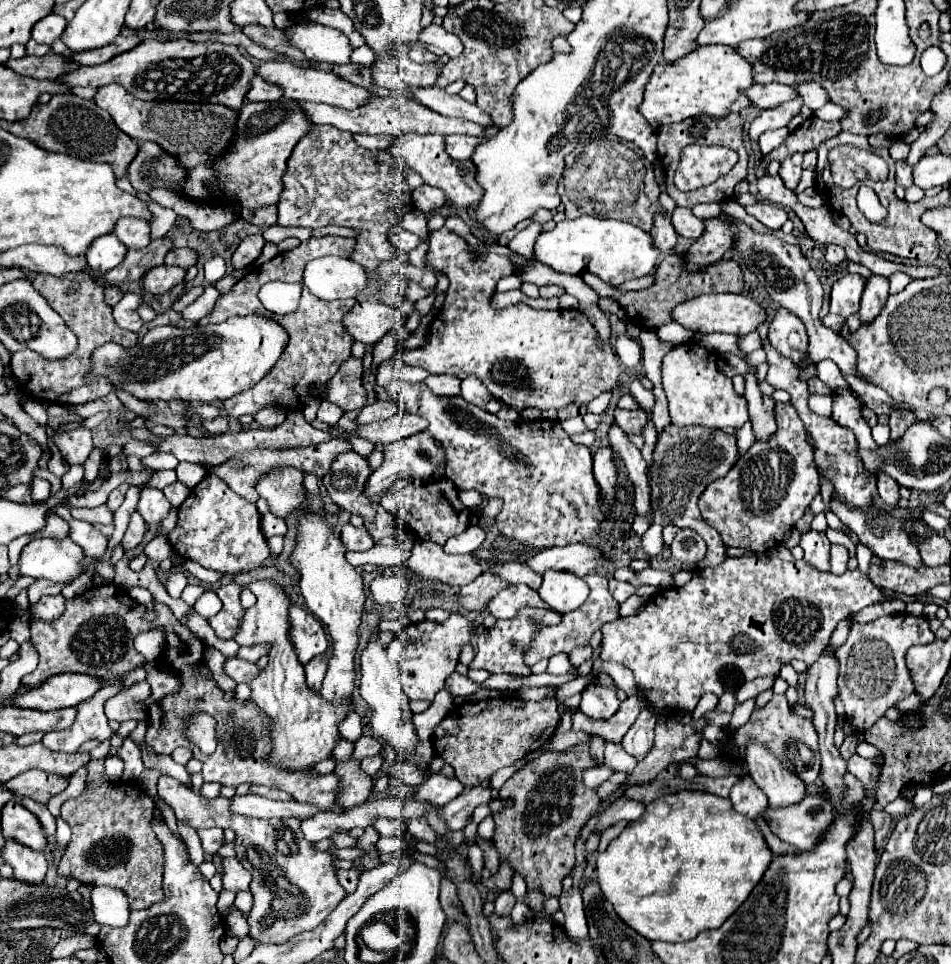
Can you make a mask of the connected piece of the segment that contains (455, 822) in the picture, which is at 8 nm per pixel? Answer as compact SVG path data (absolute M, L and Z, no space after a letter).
M472 788L472 790L464 790L458 798L448 802L446 806L442 806L440 812L442 812L442 816L446 816L446 824L450 824L450 830L462 830L466 826L468 816L482 802L484 804L490 802L490 790Z

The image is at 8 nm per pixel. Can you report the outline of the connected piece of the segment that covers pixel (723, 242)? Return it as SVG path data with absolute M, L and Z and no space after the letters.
M722 212L720 218L704 220L704 234L690 246L690 252L686 254L690 270L718 262L728 250L734 250L734 240L730 240L730 220L732 218L726 212Z

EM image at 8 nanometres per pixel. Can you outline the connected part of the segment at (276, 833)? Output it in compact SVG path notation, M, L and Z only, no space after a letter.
M160 776L158 794L174 808L174 814L178 820L188 822L194 828L208 828L210 824L214 824L216 827L231 828L236 832L236 858L252 874L250 892L252 892L254 904L248 914L248 926L250 926L248 936L254 938L256 942L286 944L286 940L292 940L294 936L298 936L298 932L308 932L310 928L316 928L318 924L322 924L322 920L326 920L326 916L338 906L338 902L346 898L346 890L338 882L338 868L334 866L336 856L332 852L316 850L314 844L304 838L300 820L294 820L294 818L258 820L258 818L232 814L226 802L222 802L222 798L214 798L214 800L198 798L190 788L184 788L184 784L180 784L172 776Z

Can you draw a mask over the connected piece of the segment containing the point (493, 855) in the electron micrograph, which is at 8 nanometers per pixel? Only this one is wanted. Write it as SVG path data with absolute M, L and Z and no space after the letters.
M476 838L476 844L484 850L484 866L490 870L490 872L496 872L498 870L498 852L492 844L492 840L484 840L484 838Z

